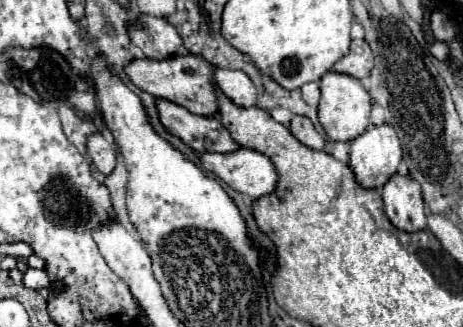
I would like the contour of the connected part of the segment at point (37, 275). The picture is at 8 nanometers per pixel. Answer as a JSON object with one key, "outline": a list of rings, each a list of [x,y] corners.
{"outline":[[[27,269],[27,271],[25,271],[25,277],[23,277],[23,283],[25,283],[29,289],[35,289],[35,291],[51,285],[49,275],[47,275],[43,269]]]}

